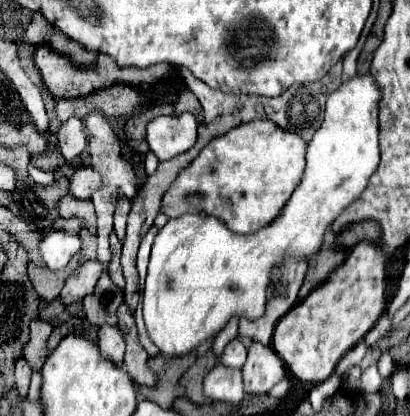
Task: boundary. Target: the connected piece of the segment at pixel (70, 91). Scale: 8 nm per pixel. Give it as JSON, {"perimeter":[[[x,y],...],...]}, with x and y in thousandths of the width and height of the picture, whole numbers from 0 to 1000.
{"perimeter":[[[93,113],[83,127],[83,151],[102,180],[102,195],[112,204],[112,214],[122,219],[127,233],[137,238],[180,238],[180,233],[210,233],[215,224],[234,219],[234,214],[254,214],[263,204],[283,204],[283,200],[302,200],[302,204],[356,204],[356,200],[380,200],[385,190],[395,190],[400,180],[415,175],[415,156],[410,151],[390,151],[390,156],[371,156],[361,166],[341,166],[341,161],[293,161],[283,156],[283,147],[263,132],[239,132],[239,147],[229,161],[210,161],[210,166],[185,166],[185,156],[176,156],[176,147],[137,123],[127,123],[122,113]]]}

